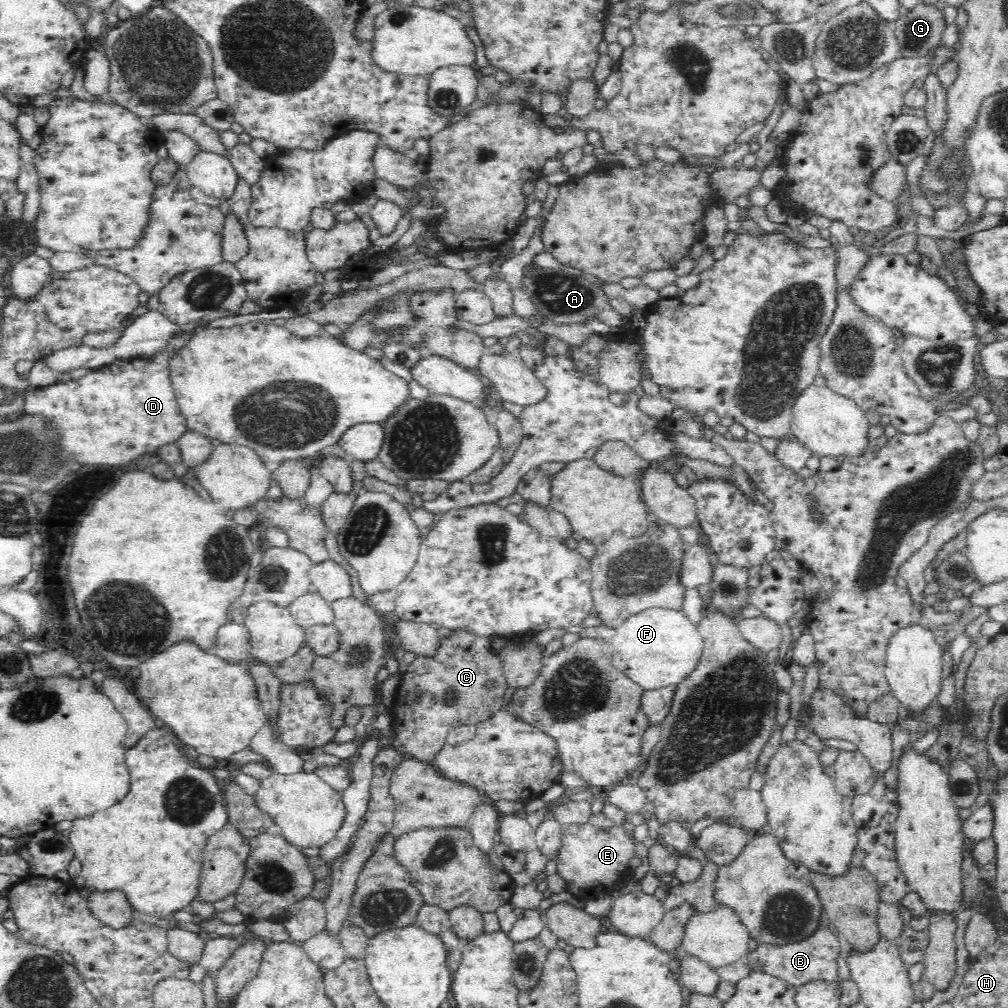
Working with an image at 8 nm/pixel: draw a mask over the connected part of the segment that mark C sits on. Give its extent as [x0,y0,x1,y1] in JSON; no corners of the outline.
[390,627,506,762]

